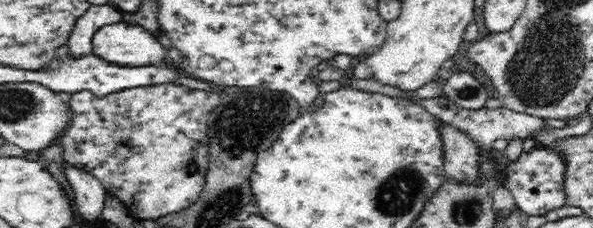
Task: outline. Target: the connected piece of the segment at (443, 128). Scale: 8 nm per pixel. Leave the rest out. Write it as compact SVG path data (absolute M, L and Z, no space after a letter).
M439 123L439 134L444 144L443 167L446 177L457 180L474 180L480 162L479 146L456 127Z

